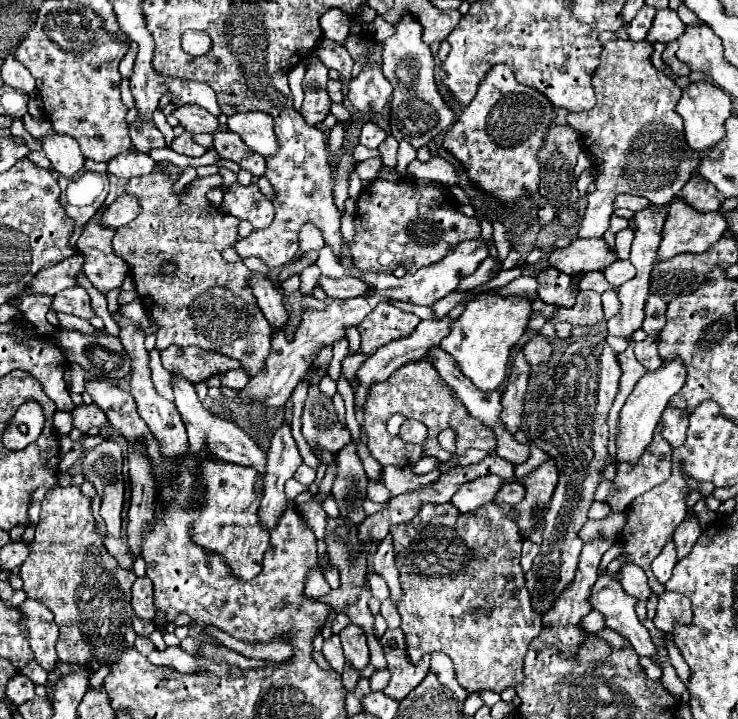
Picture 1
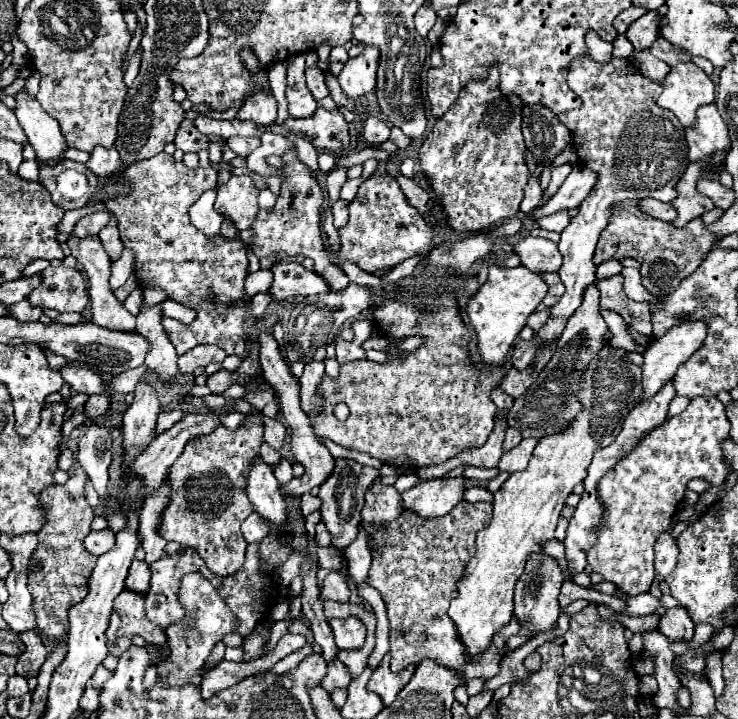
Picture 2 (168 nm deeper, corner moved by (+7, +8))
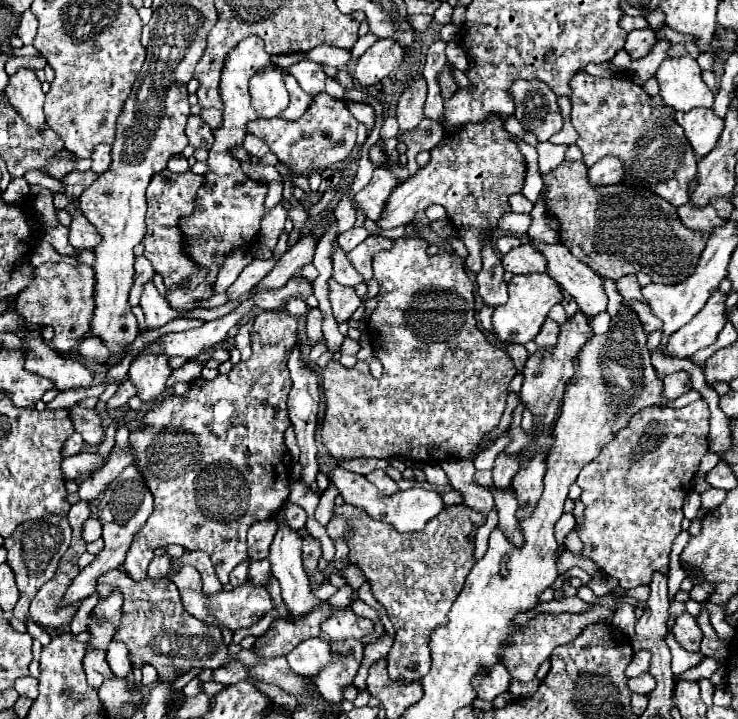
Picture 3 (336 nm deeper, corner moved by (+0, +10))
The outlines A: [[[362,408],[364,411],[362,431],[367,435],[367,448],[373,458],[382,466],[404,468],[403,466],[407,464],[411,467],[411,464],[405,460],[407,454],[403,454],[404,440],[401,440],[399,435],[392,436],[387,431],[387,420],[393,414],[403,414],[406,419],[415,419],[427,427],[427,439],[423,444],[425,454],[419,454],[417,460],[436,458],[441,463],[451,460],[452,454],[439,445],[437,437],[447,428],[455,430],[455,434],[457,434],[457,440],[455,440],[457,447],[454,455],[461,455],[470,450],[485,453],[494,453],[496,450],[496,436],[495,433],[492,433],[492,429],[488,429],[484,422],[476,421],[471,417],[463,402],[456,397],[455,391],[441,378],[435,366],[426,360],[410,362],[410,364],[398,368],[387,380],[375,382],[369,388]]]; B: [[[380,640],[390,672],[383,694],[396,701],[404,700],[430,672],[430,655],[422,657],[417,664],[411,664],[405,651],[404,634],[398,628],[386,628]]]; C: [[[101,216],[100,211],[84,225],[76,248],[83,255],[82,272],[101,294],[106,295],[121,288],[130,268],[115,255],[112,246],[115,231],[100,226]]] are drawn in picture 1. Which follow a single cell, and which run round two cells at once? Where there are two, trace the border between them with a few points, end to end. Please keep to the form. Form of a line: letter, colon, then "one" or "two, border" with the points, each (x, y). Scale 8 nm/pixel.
A: one
B: one
C: one

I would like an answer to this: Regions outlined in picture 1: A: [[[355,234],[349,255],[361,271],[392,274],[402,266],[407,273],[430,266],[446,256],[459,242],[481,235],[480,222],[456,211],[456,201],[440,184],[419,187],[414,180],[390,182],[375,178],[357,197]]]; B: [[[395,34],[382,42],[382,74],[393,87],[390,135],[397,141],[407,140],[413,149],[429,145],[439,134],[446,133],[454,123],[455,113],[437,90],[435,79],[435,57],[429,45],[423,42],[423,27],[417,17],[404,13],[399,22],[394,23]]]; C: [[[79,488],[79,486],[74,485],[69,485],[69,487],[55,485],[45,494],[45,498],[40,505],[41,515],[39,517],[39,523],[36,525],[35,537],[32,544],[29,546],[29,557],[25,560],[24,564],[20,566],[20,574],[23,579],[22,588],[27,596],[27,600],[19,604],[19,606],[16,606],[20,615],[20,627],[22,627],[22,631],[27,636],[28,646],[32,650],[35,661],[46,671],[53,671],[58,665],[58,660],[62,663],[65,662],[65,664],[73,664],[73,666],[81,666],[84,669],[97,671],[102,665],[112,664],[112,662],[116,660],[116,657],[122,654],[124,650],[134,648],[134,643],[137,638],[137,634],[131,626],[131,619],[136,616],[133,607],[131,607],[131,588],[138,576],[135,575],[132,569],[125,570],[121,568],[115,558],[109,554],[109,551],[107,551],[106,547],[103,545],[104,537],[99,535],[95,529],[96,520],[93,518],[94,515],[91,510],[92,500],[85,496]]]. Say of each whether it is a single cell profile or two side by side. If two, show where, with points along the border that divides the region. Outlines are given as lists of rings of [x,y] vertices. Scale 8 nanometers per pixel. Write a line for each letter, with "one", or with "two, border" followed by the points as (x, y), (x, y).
A: one
B: one
C: two, border (27, 599), (40, 601), (52, 613), (54, 624), (58, 628), (55, 642), (58, 659)

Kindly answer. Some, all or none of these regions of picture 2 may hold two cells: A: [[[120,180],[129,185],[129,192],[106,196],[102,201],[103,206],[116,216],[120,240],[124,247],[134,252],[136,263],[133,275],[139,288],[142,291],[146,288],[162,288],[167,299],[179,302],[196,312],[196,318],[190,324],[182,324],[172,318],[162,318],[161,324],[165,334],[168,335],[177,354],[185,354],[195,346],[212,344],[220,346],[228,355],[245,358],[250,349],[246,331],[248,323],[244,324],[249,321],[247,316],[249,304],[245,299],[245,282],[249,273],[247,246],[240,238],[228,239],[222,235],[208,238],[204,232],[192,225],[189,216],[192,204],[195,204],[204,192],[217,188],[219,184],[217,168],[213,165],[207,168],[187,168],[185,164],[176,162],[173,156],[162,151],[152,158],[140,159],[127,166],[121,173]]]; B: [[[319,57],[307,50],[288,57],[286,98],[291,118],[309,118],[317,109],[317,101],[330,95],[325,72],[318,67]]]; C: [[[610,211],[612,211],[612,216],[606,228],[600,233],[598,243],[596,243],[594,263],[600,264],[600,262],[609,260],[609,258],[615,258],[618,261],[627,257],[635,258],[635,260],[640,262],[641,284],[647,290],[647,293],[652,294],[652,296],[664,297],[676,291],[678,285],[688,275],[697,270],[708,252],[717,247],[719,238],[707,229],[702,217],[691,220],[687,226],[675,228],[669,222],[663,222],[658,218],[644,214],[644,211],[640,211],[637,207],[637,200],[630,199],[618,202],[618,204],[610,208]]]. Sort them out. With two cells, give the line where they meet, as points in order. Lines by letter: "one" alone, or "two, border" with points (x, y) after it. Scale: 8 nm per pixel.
A: one
B: two, border (316, 65), (310, 66), (304, 72), (304, 80), (310, 93), (317, 100)
C: one

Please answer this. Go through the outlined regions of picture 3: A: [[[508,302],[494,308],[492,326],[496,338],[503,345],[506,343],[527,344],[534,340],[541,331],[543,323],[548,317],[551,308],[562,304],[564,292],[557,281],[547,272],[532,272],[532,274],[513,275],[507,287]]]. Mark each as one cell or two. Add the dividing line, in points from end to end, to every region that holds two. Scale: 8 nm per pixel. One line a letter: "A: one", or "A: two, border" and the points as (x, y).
A: one

